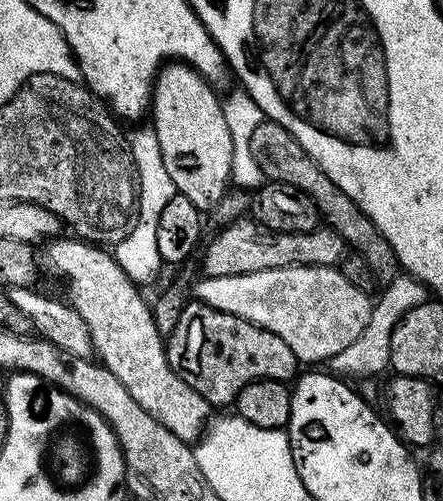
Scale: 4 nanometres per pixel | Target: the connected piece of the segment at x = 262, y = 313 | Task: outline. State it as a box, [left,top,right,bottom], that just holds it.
[194,266,372,364]

